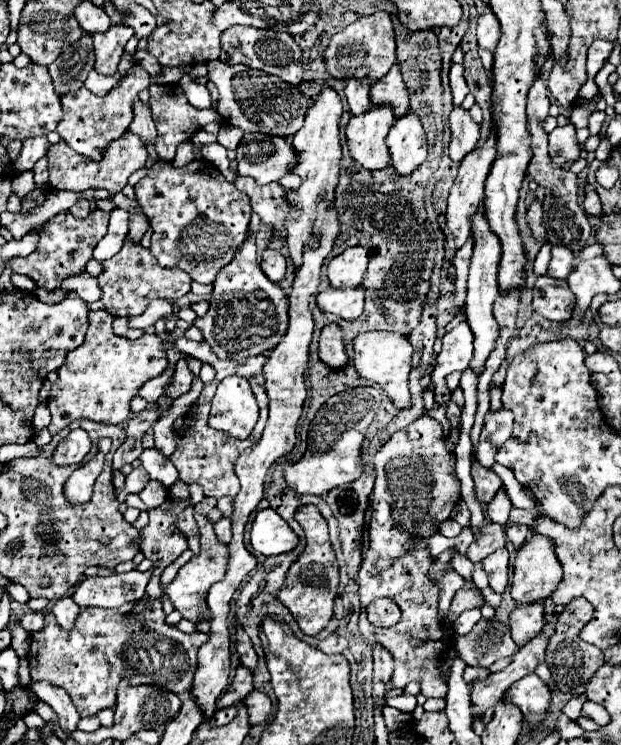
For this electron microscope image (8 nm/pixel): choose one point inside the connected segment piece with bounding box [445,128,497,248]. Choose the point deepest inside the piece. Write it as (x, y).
(467, 192)

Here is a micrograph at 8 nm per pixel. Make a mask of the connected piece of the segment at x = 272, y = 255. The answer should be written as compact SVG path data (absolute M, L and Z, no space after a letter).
M265 250L263 254L261 254L261 270L267 274L267 278L271 280L271 282L281 282L283 280L283 276L285 276L285 266L287 266L287 262L285 262L285 256L279 252L279 250Z

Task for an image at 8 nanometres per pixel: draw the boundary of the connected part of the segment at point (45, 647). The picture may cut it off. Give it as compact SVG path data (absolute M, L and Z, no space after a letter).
M143 596L141 600L133 602L133 610L127 614L121 614L117 609L85 608L85 614L79 614L75 630L71 632L62 630L50 611L45 614L45 628L31 634L33 642L27 658L31 666L31 682L45 680L53 686L65 688L81 716L95 716L105 708L115 708L115 692L121 680L127 680L131 686L153 684L173 694L185 694L193 688L193 676L197 672L197 650L207 642L207 638L201 638L199 632L193 634L195 638L189 638L191 634L185 634L177 626L167 624L165 612L157 598L153 600Z

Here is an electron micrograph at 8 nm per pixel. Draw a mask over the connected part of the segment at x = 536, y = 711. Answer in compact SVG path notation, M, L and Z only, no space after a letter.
M533 672L517 680L517 684L511 684L505 696L521 708L527 728L535 728L545 718L551 706L549 686Z

